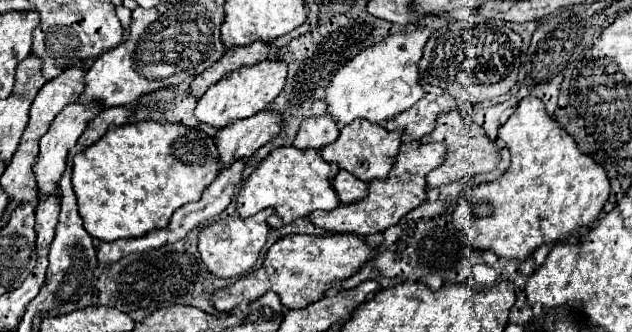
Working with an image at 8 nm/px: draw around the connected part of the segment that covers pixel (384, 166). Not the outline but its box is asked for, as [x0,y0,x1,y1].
[320,119,402,183]

